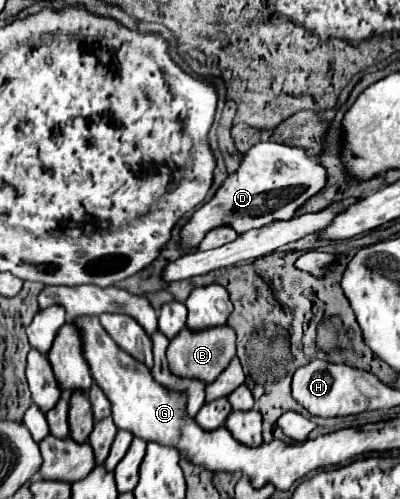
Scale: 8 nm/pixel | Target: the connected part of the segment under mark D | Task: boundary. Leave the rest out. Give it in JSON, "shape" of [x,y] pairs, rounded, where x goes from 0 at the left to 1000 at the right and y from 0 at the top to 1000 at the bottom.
{"shape":[[[648,285],[608,317],[598,341],[578,349],[543,389],[508,409],[453,465],[458,501],[498,493],[508,473],[553,449],[583,453],[593,469],[653,457],[683,441],[723,441],[738,425],[818,369],[813,333],[768,309],[763,297],[693,285]]]}

